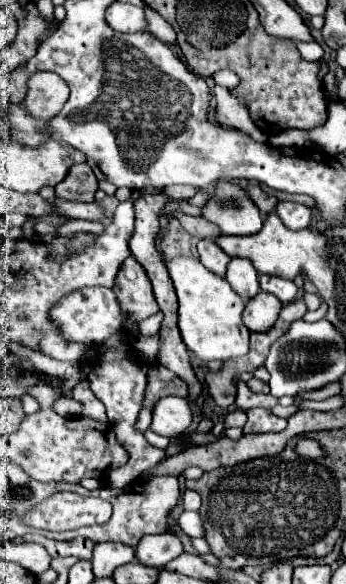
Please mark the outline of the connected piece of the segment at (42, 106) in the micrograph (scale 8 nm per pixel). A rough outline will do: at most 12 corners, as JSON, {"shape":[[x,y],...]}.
{"shape":[[57,77],[29,79],[25,109],[51,119],[69,97],[67,83]]}

